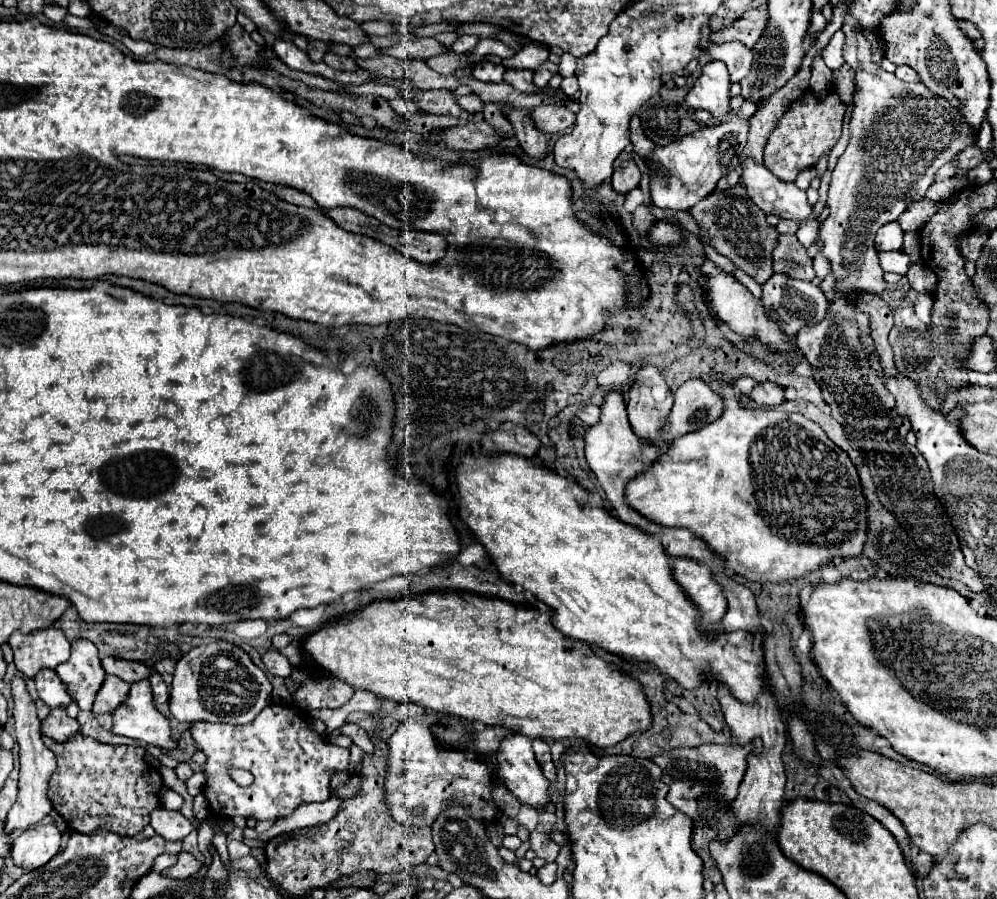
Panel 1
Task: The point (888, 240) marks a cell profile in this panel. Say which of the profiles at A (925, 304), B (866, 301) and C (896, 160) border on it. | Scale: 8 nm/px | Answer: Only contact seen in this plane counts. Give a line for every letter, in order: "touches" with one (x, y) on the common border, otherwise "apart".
A: apart
B: apart
C: touches (878, 230)

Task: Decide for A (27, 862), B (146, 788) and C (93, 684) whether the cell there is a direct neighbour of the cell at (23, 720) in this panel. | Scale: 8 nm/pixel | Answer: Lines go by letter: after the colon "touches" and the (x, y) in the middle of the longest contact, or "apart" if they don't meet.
A: touches (27, 827)
B: touches (52, 772)
C: apart

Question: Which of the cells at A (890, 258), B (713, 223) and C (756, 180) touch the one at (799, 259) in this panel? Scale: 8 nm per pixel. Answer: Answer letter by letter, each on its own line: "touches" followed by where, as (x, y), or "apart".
A: apart
B: touches (772, 252)
C: touches (800, 241)

